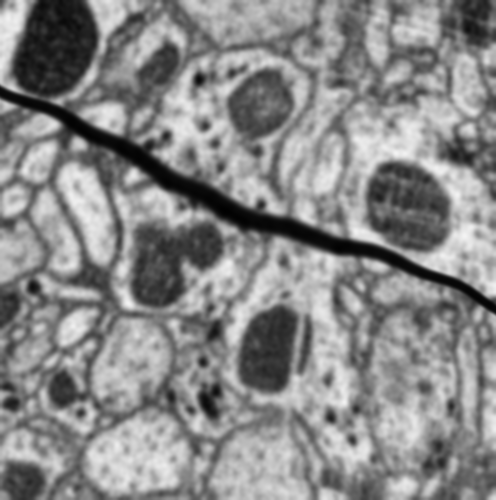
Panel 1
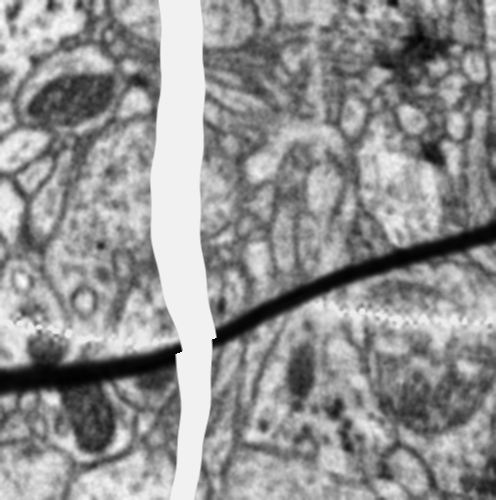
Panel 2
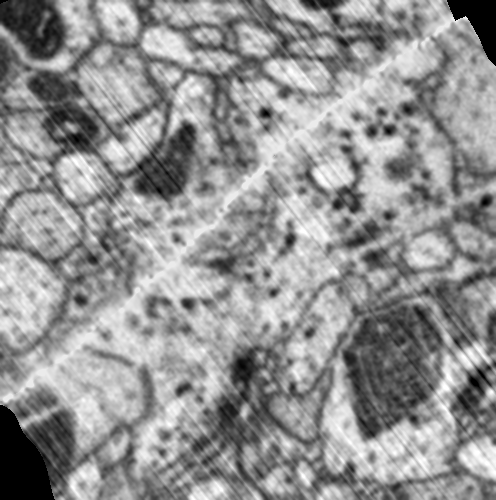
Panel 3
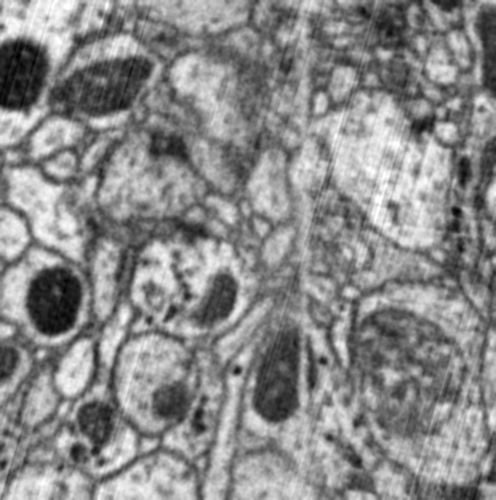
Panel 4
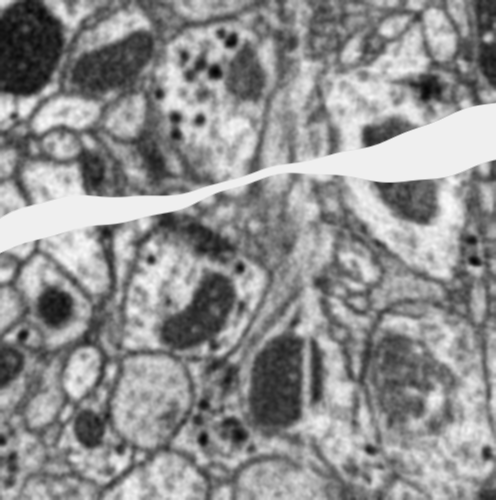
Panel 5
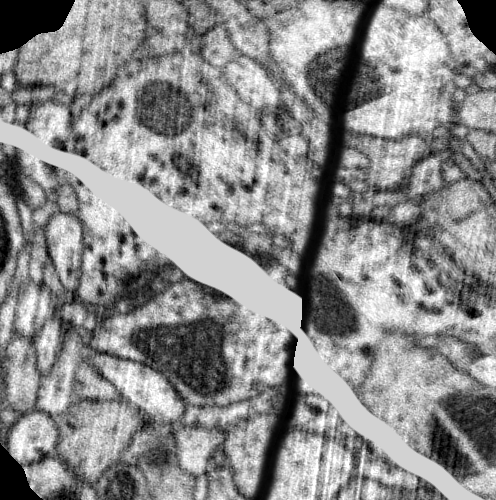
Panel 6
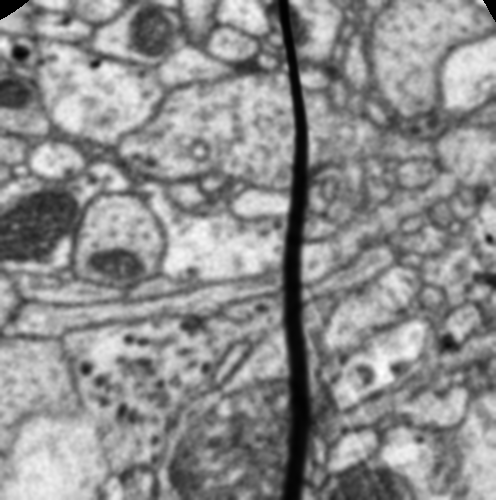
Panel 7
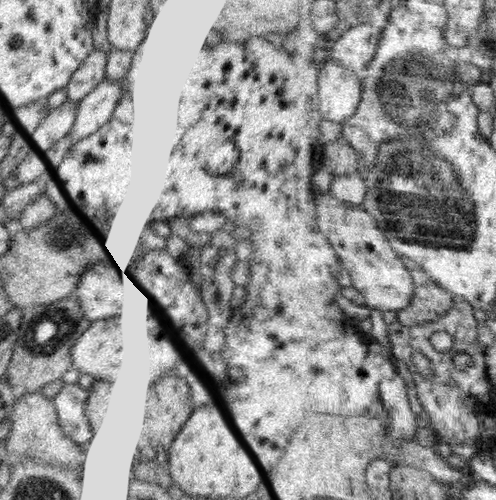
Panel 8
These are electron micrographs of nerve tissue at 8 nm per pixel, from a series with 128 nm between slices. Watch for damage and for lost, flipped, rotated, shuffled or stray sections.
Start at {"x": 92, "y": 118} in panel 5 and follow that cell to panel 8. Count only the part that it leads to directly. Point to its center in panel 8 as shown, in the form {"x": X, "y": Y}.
{"x": 96, "y": 109}

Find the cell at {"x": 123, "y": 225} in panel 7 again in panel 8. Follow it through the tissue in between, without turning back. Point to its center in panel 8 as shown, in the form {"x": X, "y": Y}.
{"x": 152, "y": 419}

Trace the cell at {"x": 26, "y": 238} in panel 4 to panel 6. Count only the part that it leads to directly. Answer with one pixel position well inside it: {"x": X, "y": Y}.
{"x": 48, "y": 343}

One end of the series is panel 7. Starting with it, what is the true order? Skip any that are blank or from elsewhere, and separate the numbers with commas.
7, 2, 4, 5, 1, 6, 3, 8

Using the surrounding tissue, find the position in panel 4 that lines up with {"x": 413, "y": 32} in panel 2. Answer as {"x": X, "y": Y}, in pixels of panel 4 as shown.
{"x": 394, "y": 21}

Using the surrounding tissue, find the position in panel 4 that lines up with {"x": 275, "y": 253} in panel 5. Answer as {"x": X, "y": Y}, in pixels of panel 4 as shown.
{"x": 273, "y": 246}

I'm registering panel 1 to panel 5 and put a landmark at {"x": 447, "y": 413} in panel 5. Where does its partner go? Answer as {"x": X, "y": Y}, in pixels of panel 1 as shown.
{"x": 426, "y": 408}

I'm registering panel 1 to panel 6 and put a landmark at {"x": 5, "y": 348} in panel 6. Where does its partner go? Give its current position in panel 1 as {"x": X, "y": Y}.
{"x": 21, "y": 119}

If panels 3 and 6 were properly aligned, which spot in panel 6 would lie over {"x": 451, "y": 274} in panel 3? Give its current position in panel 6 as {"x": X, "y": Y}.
{"x": 265, "y": 46}

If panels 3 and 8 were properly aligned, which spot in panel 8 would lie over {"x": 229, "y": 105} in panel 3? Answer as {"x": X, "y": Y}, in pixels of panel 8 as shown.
{"x": 81, "y": 197}

